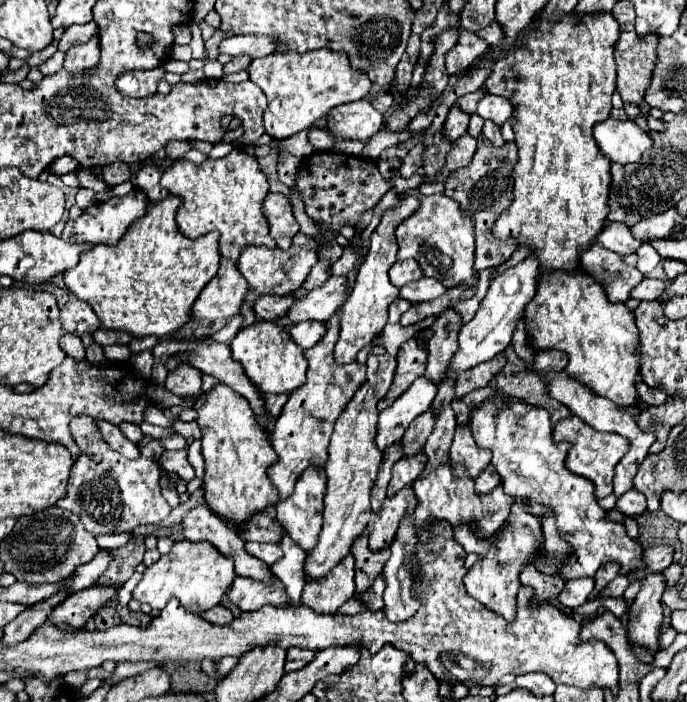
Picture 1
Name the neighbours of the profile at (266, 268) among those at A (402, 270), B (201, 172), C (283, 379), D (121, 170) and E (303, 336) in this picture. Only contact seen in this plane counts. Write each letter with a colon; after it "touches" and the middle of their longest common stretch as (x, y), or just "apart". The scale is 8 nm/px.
A: apart
B: touches (254, 245)
C: touches (249, 325)
D: apart
E: apart

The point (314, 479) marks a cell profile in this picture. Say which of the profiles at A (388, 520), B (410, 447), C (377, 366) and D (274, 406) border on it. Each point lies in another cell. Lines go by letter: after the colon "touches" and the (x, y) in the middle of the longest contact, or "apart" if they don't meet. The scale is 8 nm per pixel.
A: apart
B: apart
C: touches (321, 511)
D: apart

